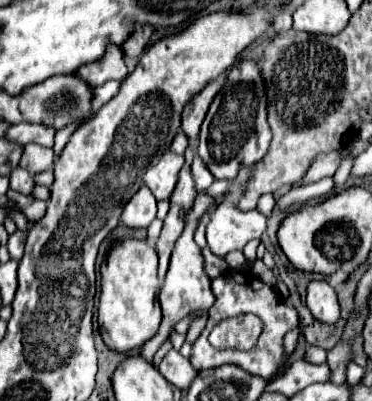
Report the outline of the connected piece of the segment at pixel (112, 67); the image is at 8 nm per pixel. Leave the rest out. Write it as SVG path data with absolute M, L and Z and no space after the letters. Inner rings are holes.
M107 45L105 55L99 61L93 61L93 63L79 67L73 75L83 79L91 89L99 87L99 85L103 85L105 81L111 81L111 79L117 79L117 81L125 79L127 67L125 67L125 61L123 61L121 47Z

